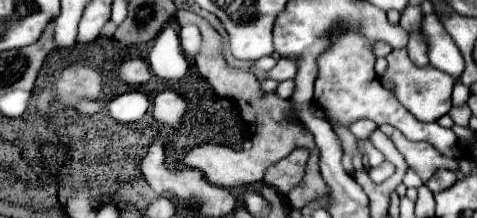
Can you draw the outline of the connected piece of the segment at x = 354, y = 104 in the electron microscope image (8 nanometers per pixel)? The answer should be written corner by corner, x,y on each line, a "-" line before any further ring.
349,30
339,38
335,46
329,48
319,58
319,76
315,80
315,96
313,100
321,110
327,112
331,120
341,122
343,126
349,126
357,118
369,118
377,125
389,124
399,129
410,140
425,140
443,154
451,154
453,142
457,142
455,134
449,128
441,128
437,122
421,122
409,114
409,110
391,94
385,90
373,70
375,54
373,54
373,42
367,38
361,38
357,30

